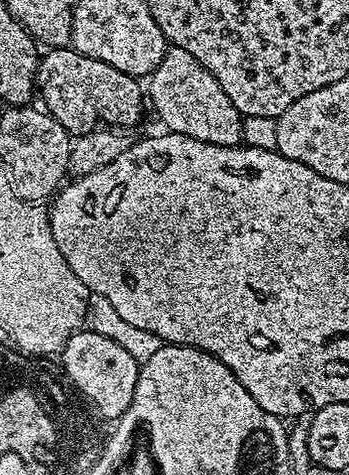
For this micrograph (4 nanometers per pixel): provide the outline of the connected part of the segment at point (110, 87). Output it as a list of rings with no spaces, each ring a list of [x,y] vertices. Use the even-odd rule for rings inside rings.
[[[59,47],[59,48],[51,49],[51,50],[48,50],[47,52],[44,52],[42,54],[42,57],[38,60],[38,64],[37,64],[36,88],[37,88],[39,97],[41,95],[43,99],[43,101],[41,101],[42,106],[44,107],[44,110],[48,111],[50,115],[53,115],[55,117],[55,121],[59,121],[59,125],[63,125],[63,129],[65,131],[68,131],[70,136],[73,136],[73,137],[82,135],[83,133],[91,133],[92,131],[96,131],[98,130],[98,128],[102,126],[102,124],[104,124],[104,126],[109,129],[129,129],[125,127],[131,126],[132,123],[139,122],[141,119],[141,114],[143,114],[145,111],[145,107],[147,111],[147,103],[146,103],[146,100],[143,98],[142,84],[140,87],[140,85],[137,83],[140,83],[140,82],[138,82],[138,80],[134,78],[134,76],[128,75],[127,73],[119,73],[119,69],[115,69],[114,67],[112,67],[112,65],[107,65],[107,61],[95,61],[95,57],[80,57],[79,59],[77,52],[70,49],[69,47]],[[77,63],[81,65],[81,95],[57,95],[57,90],[59,90],[60,87],[65,87],[65,86],[73,87],[76,85],[77,79],[75,76],[69,75],[69,71],[75,70],[77,67]]]

